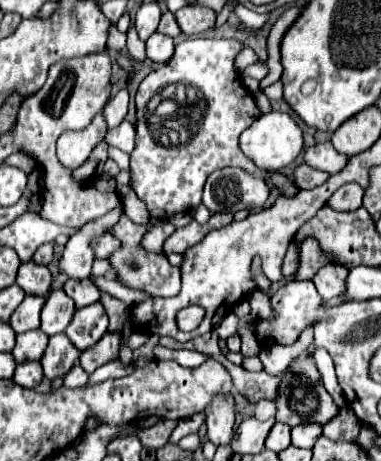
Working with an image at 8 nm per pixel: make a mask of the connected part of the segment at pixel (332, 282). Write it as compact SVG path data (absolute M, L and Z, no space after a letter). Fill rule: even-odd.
M326 265L314 275L312 281L314 281L314 285L316 285L322 299L334 299L336 295L340 295L340 291L344 291L346 275L348 275L346 267Z

